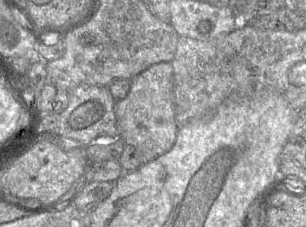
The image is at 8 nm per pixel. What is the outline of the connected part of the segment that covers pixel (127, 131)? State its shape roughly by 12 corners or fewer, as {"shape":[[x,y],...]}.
{"shape":[[172,62],[131,79],[119,137],[141,163],[178,133]]}

